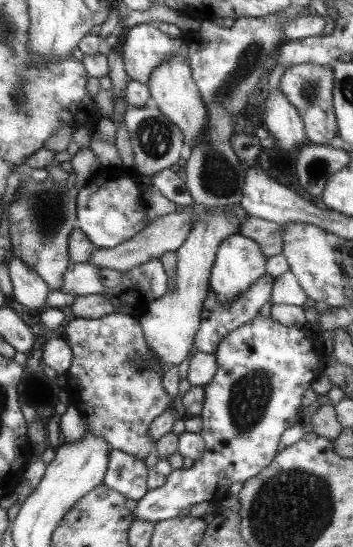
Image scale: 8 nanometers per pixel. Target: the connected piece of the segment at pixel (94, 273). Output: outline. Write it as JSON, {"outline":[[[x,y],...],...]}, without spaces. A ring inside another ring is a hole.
{"outline":[[[71,261],[63,274],[63,284],[56,290],[73,296],[102,294],[106,288],[99,281],[98,271],[99,267],[86,261]]]}

